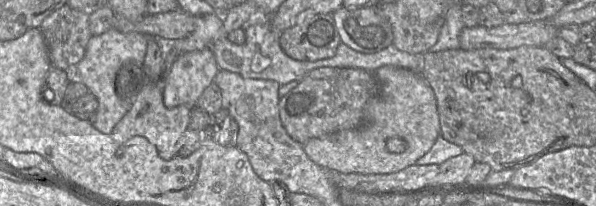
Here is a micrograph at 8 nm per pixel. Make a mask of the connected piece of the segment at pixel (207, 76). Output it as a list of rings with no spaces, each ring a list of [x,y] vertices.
[[[209,49],[180,54],[162,79],[165,107],[195,106],[219,70],[215,56]]]

